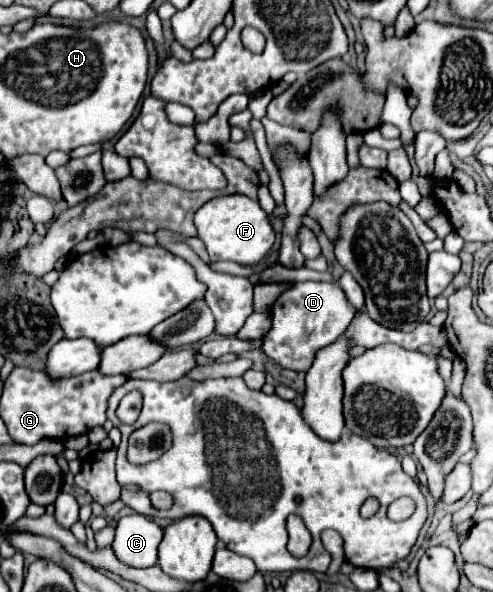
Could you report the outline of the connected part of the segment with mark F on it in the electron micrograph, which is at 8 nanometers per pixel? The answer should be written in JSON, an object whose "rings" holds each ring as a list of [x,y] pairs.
{"rings":[[[243,194],[219,196],[203,204],[195,214],[195,228],[213,262],[231,260],[243,266],[255,266],[269,254],[275,242],[275,230],[269,222],[269,216],[257,200],[251,200]]]}

